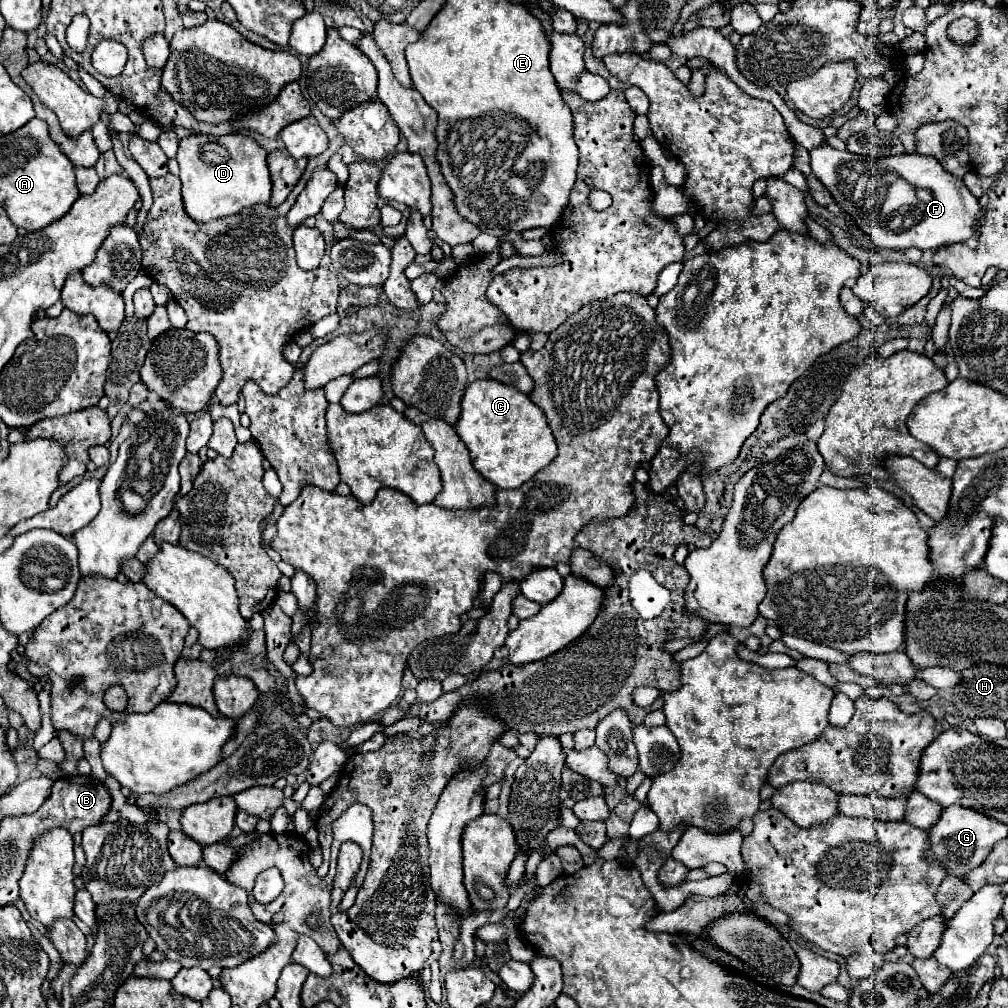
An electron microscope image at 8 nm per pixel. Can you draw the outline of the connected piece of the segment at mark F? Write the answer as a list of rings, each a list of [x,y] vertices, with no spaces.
[[[822,144],[810,150],[810,158],[816,178],[880,248],[906,250],[914,246],[918,250],[938,250],[966,242],[978,230],[982,218],[978,200],[960,178],[946,172],[932,156],[900,154],[866,162],[856,154]]]

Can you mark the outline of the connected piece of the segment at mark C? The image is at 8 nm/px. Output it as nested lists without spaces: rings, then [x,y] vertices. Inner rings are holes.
[[[490,378],[468,384],[456,432],[470,450],[474,468],[502,490],[520,488],[556,458],[556,442],[544,412],[528,400],[528,394]]]

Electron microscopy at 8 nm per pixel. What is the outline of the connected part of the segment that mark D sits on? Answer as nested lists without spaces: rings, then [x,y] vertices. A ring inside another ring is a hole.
[[[192,134],[180,140],[178,164],[182,180],[184,208],[196,222],[210,222],[240,212],[242,208],[270,200],[270,172],[266,164],[268,152],[244,134]]]

